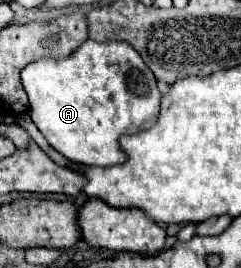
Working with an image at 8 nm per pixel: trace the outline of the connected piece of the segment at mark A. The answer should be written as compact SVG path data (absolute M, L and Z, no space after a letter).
M86 40L68 58L42 58L22 70L28 94L28 114L48 144L72 162L112 166L124 162L118 146L122 134L138 134L158 120L160 92L152 70L140 54L122 40Z

